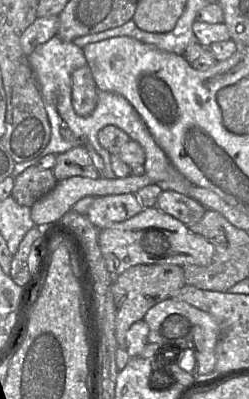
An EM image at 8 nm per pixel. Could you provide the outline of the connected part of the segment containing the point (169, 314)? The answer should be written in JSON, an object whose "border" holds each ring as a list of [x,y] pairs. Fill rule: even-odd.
{"border":[[[167,298],[145,314],[143,321],[149,327],[147,344],[140,357],[151,358],[156,351],[176,350],[176,348],[191,348],[195,355],[195,369],[199,375],[211,373],[215,369],[215,346],[218,340],[218,325],[210,314],[177,299]]]}

